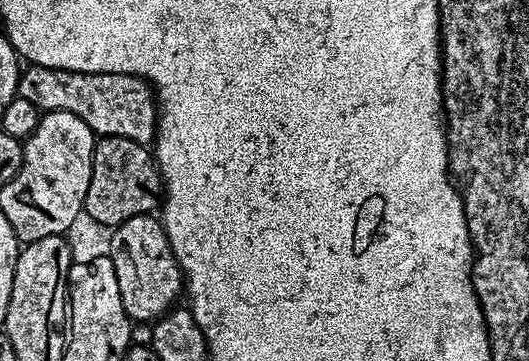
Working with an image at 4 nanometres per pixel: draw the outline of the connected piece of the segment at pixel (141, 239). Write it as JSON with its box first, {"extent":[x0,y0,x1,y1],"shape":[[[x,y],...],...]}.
{"extent":[109,214,184,324],"shape":[[[157,214],[128,217],[128,221],[113,228],[109,256],[112,269],[116,269],[116,285],[120,285],[124,313],[135,324],[153,324],[179,302],[178,294],[181,296],[184,291],[184,276]]]}

